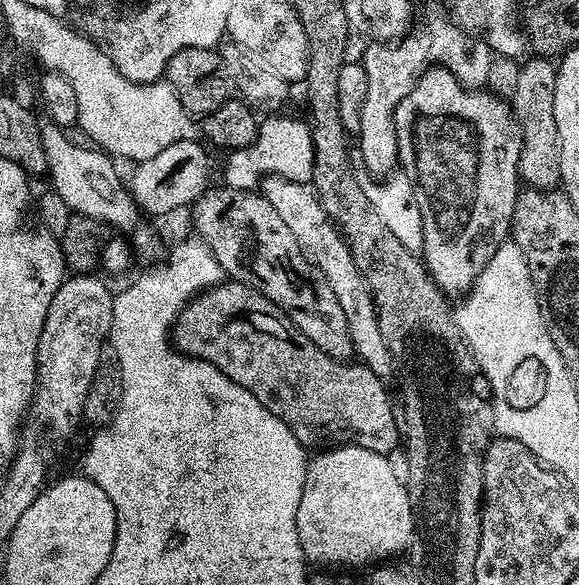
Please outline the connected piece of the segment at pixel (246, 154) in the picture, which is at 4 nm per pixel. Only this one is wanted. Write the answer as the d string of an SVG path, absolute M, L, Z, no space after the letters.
M269 117L260 122L257 127L257 138L242 149L234 149L225 161L226 186L234 189L254 190L260 181L266 177L283 177L289 181L307 183L312 180L313 164L316 163L316 152L313 150L313 132L308 120L300 121L297 117Z

